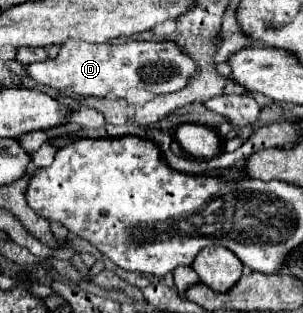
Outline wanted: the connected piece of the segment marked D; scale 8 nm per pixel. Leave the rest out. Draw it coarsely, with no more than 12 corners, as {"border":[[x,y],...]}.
{"border":[[169,41],[77,43],[25,73],[67,95],[173,93],[197,63]]}

